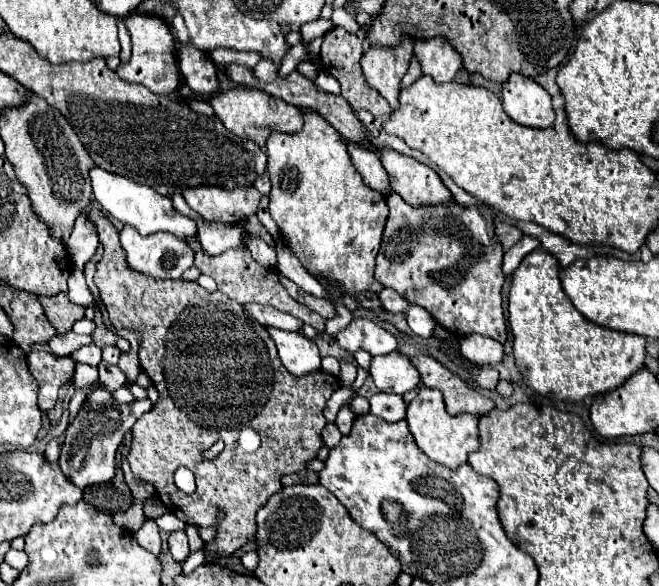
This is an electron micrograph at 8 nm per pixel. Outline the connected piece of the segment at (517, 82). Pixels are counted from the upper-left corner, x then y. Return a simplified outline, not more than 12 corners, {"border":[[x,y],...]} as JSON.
{"border":[[512,72],[500,94],[522,126],[548,128],[552,98],[532,78]]}

